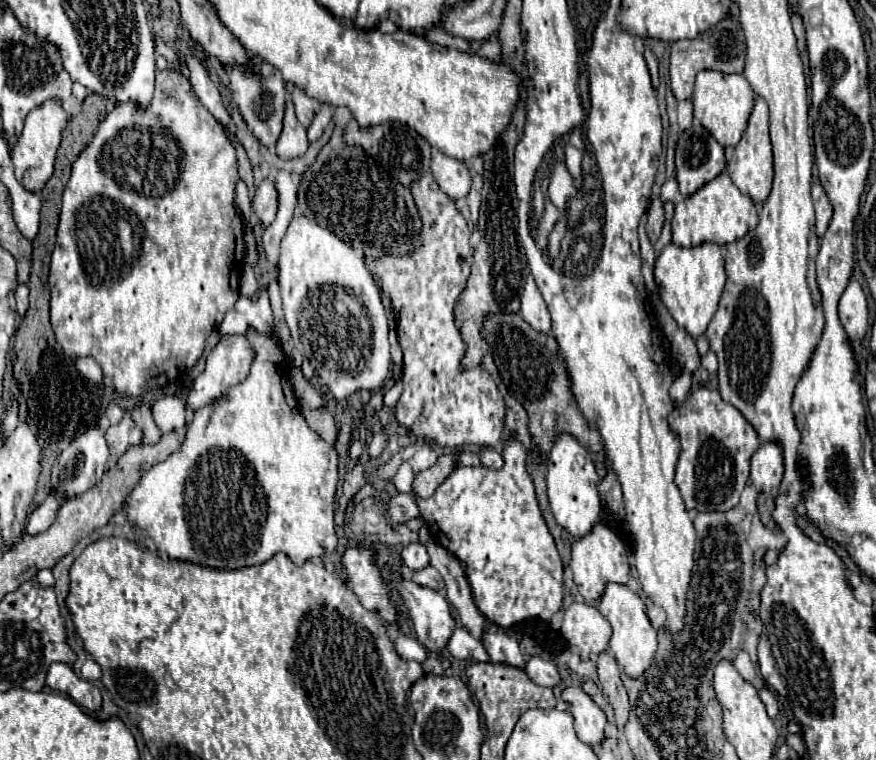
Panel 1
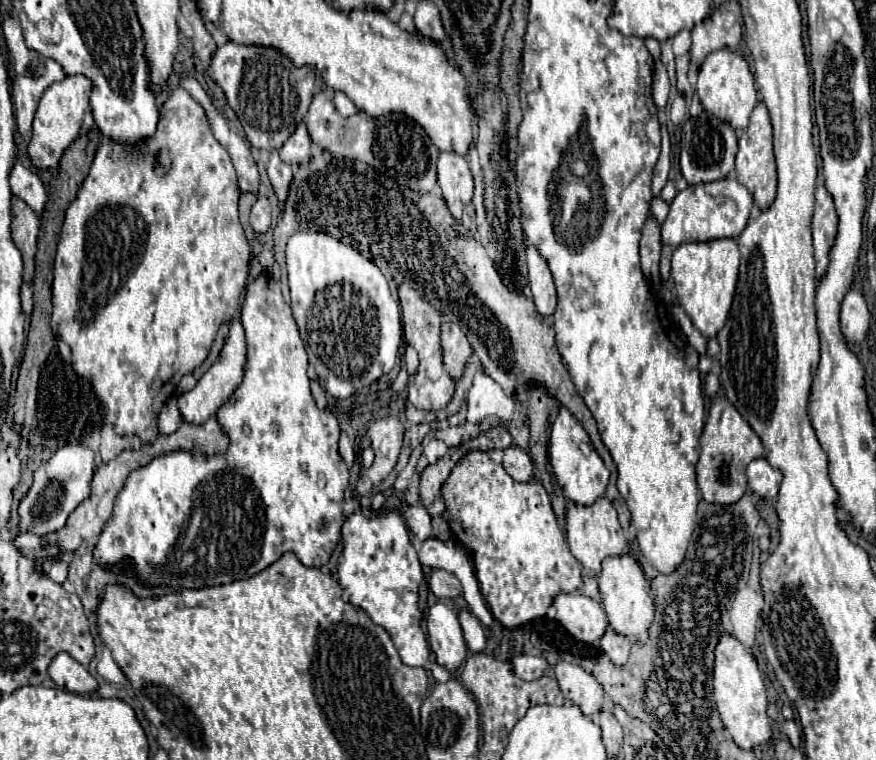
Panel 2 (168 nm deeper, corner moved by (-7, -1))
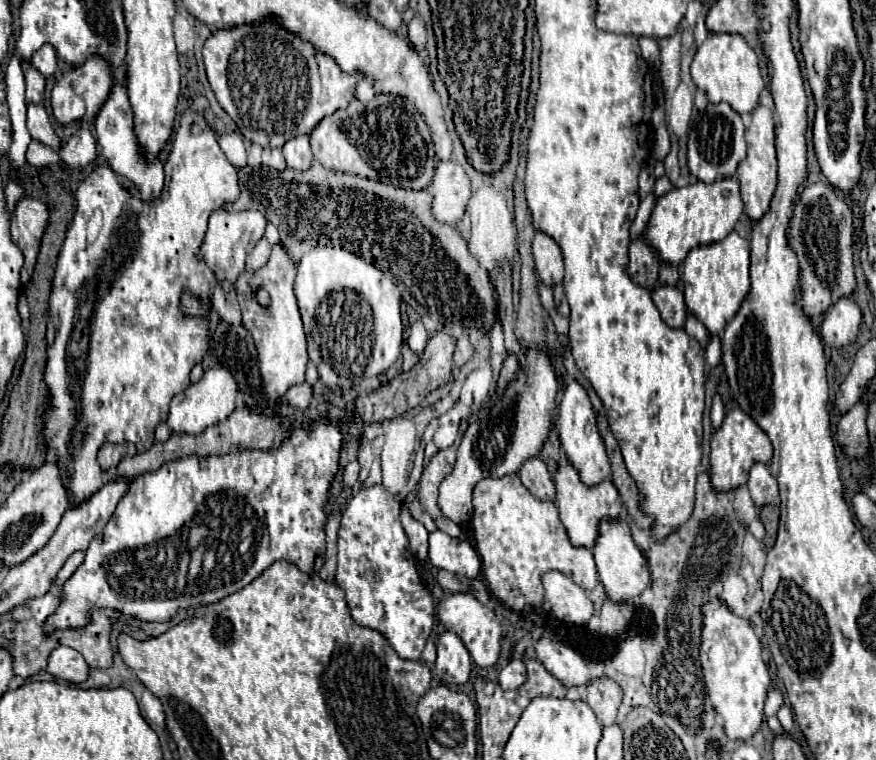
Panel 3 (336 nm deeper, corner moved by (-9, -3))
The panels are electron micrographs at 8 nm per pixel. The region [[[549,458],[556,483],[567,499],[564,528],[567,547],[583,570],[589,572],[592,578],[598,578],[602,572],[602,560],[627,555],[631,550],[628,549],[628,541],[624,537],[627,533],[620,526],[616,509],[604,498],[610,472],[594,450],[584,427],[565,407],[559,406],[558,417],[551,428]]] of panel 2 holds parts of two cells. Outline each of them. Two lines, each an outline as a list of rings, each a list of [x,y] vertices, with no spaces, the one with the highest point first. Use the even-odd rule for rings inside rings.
[[[559,406],[558,417],[551,428],[549,458],[556,483],[567,502],[590,507],[595,500],[604,496],[610,472],[604,466],[598,452],[594,450],[584,427],[565,407]]]
[[[604,496],[595,500],[590,507],[567,502],[564,528],[567,547],[583,570],[589,572],[592,578],[600,576],[602,560],[607,559],[607,557],[619,557],[631,553],[631,550],[628,549],[628,541],[624,537],[626,534],[626,531],[620,526],[616,509]]]

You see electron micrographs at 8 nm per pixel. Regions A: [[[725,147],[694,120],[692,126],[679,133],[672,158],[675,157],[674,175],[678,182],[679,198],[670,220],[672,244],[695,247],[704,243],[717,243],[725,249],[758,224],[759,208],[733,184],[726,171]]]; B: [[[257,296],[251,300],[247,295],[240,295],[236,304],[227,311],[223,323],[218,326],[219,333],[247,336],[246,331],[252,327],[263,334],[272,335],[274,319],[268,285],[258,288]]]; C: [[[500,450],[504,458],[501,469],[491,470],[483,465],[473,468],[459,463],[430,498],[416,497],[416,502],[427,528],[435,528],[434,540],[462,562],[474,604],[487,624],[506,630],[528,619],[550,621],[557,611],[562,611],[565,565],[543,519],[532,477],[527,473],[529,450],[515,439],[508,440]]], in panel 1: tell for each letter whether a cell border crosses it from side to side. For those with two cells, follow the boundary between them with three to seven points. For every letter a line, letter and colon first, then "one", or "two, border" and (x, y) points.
A: two, border (725, 171), (723, 170), (703, 183), (689, 195), (679, 198)
B: one
C: one

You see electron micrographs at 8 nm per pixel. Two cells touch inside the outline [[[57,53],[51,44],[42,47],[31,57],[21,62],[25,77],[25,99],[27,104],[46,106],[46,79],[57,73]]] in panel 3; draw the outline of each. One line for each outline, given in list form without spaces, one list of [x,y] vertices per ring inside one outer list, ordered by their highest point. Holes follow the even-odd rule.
[[[42,44],[42,47],[36,51],[28,60],[42,75],[51,77],[57,73],[57,53],[51,44]]]
[[[27,59],[21,62],[21,67],[25,77],[25,99],[27,104],[36,106],[46,106],[46,79],[32,63]]]

